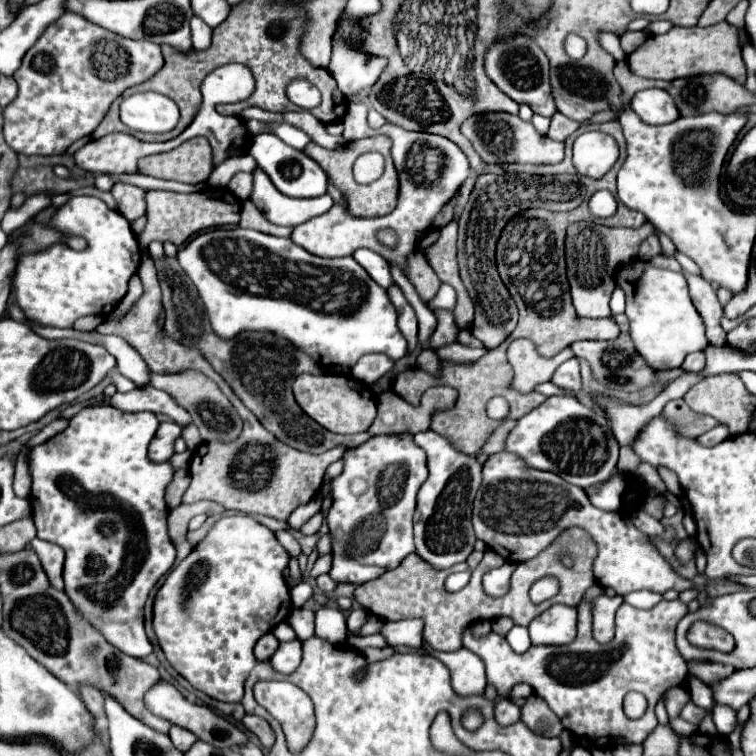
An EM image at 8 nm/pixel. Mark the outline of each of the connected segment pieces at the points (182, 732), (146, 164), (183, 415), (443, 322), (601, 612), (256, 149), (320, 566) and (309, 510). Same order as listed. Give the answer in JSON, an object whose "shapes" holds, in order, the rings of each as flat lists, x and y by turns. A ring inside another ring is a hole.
{"shapes":[[[171,726,171,732,169,732,169,738,173,742,173,746,179,750,179,752,187,752,195,742,195,734,191,734,189,730,185,728,179,728,179,726]],[[193,138,183,142,179,148,165,152,165,154,153,154,139,158,138,174,163,178,163,180,179,180,189,184,199,184,205,178,209,178,213,166,211,166,211,146,207,138]],[[149,386,145,390,141,388,135,388,127,394,121,394,117,392,115,396,111,396,109,404,113,408,119,408,123,412,141,412,141,411,150,411,155,414,162,413,171,416,181,428,193,424,189,412,185,412,181,406,173,404,173,398,169,398,165,392]],[[435,310,435,314,437,314,439,324,437,324,437,330,429,338,429,350,439,350,441,346,455,342,457,332,459,332,459,328,453,322,453,312,449,312,449,310]],[[599,596,593,602,593,636,597,642,605,644,614,638,615,612,623,604,623,596]],[[259,134,253,138,249,154,257,160,259,168,271,178,275,188,291,198,317,198,321,194,327,194,327,174,321,170,321,166,305,156,301,150,295,150,281,142,273,134]],[[323,554,323,556,317,558,317,562,315,562,315,566,313,566,313,570,311,570,309,574,311,574,313,578,317,578,319,574,329,572,329,566,331,566,331,554]],[[313,498,313,502,307,502,305,506,299,506,293,514,291,514,291,518,289,518,289,524,291,524,291,528,293,530,299,530,315,512,319,512,321,510,321,498]]]}

